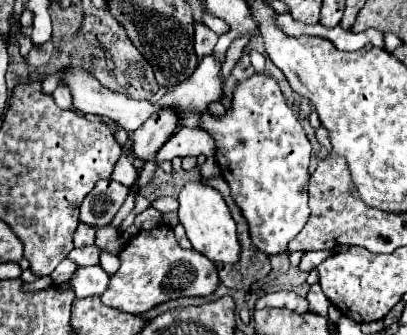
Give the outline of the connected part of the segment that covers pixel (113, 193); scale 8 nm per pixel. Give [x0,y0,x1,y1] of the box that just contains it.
[80,179,130,227]

